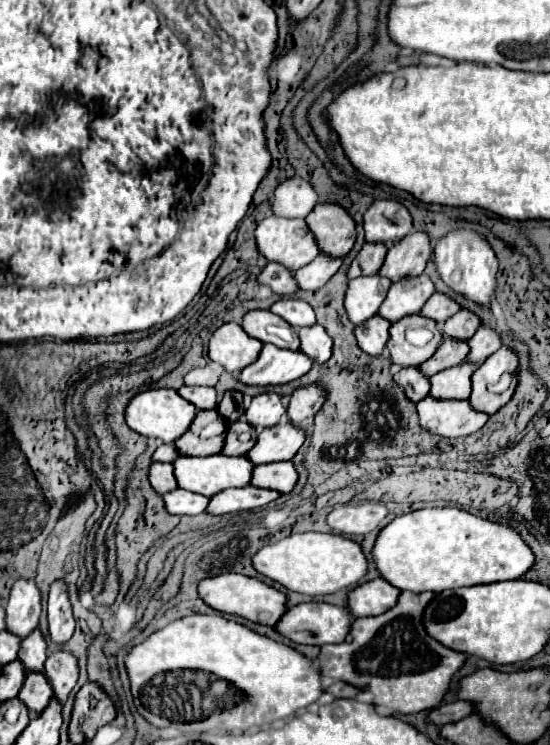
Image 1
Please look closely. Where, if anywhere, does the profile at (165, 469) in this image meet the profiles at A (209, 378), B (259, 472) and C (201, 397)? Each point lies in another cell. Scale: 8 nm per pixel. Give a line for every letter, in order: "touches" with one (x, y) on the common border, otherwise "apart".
A: apart
B: apart
C: apart

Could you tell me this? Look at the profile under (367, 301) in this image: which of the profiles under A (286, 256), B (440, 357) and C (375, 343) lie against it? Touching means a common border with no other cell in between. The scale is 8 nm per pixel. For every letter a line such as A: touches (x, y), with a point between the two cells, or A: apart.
A: apart
B: apart
C: touches (367, 320)

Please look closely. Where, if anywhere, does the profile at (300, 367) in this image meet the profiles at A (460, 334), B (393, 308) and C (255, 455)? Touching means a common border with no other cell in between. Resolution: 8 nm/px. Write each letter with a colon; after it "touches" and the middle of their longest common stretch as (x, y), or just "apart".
A: apart
B: apart
C: apart

